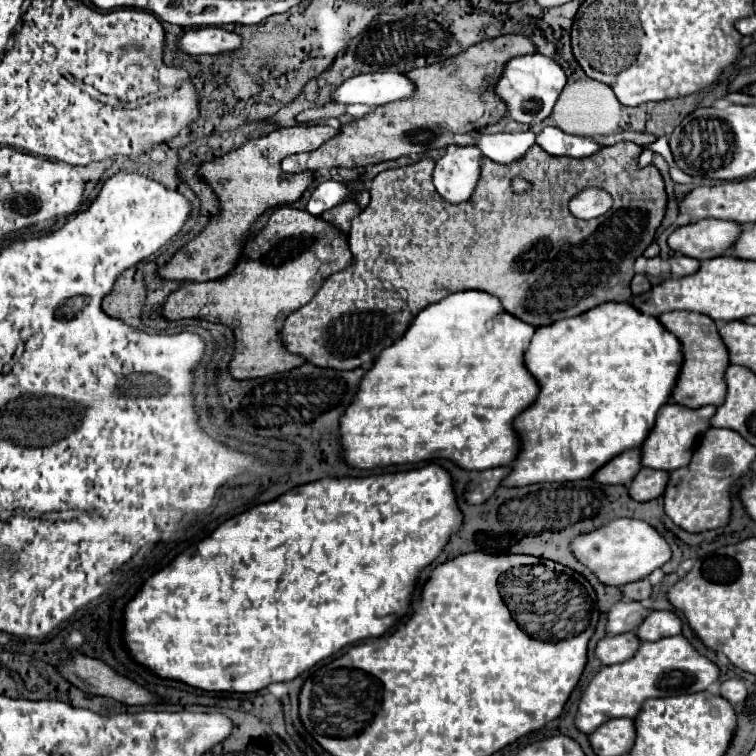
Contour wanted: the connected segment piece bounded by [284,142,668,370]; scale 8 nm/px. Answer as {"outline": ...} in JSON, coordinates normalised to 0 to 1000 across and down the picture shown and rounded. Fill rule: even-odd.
{"outline":[[[817,188],[812,193],[802,193],[796,196],[794,201],[788,201],[786,206],[778,206],[778,209],[735,209],[735,206],[728,206],[725,201],[720,201],[714,193],[709,196],[701,196],[701,201],[685,212],[685,217],[675,217],[675,220],[664,220],[664,217],[653,217],[651,212],[638,212],[638,230],[635,230],[635,241],[632,241],[632,249],[627,251],[627,259],[616,267],[616,270],[593,270],[590,265],[585,265],[585,259],[579,259],[579,254],[574,251],[574,243],[571,243],[571,225],[574,225],[574,212],[571,209],[561,209],[550,217],[542,217],[542,220],[532,220],[532,222],[519,222],[519,225],[508,225],[503,228],[495,238],[492,238],[492,249],[489,249],[489,257],[492,257],[492,265],[489,270],[484,272],[484,278],[479,278],[468,291],[466,291],[466,299],[463,299],[463,331],[468,336],[468,349],[460,352],[458,357],[447,360],[447,362],[439,362],[429,376],[426,381],[418,386],[418,392],[413,394],[410,402],[394,407],[392,413],[386,413],[378,426],[376,426],[376,455],[384,466],[389,468],[399,468],[410,481],[415,484],[426,484],[426,487],[442,487],[442,489],[468,489],[468,487],[489,487],[495,481],[495,476],[503,471],[505,463],[511,463],[513,458],[519,458],[524,450],[529,450],[529,444],[534,444],[537,434],[542,434],[548,418],[569,405],[569,402],[577,402],[579,397],[590,394],[593,389],[601,389],[603,384],[643,384],[643,386],[651,386],[653,392],[659,392],[664,399],[667,399],[667,407],[675,410],[675,415],[685,418],[688,423],[698,426],[698,429],[706,429],[706,431],[725,431],[725,429],[733,429],[735,423],[743,423],[743,421],[754,421],[754,418],[765,418],[767,413],[775,413],[796,399],[807,399],[807,397],[833,397],[836,386],[833,386],[833,370],[839,365],[839,344],[844,339],[852,336],[852,331],[862,323],[865,317],[865,310],[868,310],[868,302],[873,299],[878,283],[881,283],[881,270],[884,270],[884,259],[881,259],[881,249],[878,249],[878,238],[870,228],[870,222],[865,217],[860,220],[852,220],[847,222],[844,220],[844,206],[849,204],[849,193],[839,190],[839,188]],[[680,233],[688,233],[693,238],[698,238],[704,243],[704,251],[701,257],[680,257],[675,251],[675,238]],[[780,246],[788,246],[788,249],[799,249],[812,270],[810,275],[786,288],[786,291],[767,291],[762,286],[754,283],[751,278],[751,267],[765,257],[770,254],[772,249],[780,249]],[[521,384],[534,384],[537,394],[521,394]]]}

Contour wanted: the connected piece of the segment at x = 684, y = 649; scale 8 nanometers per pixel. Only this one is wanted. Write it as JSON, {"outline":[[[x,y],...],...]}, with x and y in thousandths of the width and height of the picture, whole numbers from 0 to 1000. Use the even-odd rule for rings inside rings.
{"outline":[[[902,839],[876,844],[870,849],[849,849],[849,857],[841,862],[836,873],[812,881],[799,881],[783,897],[767,926],[762,960],[772,971],[780,971],[791,960],[796,960],[799,952],[825,950],[825,947],[841,950],[849,931],[860,923],[926,915],[934,913],[942,902],[950,902],[950,897],[952,897],[950,881],[934,868],[929,868]]]}

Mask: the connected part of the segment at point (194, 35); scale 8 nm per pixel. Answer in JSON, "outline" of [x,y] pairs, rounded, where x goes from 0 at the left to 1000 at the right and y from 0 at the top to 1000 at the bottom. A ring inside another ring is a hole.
{"outline":[[[291,34],[249,40],[238,50],[238,66],[246,71],[296,71],[317,63],[320,48],[315,42],[304,42]]]}

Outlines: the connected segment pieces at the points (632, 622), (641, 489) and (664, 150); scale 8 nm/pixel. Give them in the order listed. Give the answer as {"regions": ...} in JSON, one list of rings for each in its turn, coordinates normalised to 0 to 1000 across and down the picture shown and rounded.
{"regions":[[[[820,794],[812,799],[804,810],[804,839],[825,839],[825,836],[841,836],[849,820],[860,812],[857,804],[852,804],[841,794]]],[[[849,619],[849,624],[844,624],[844,630],[833,638],[831,651],[844,664],[857,664],[857,661],[873,659],[881,640],[884,640],[884,630],[886,627],[878,622]]],[[[870,183],[868,188],[860,190],[860,196],[870,204],[878,206],[878,212],[884,212],[884,217],[889,220],[892,217],[892,209],[889,209],[889,201],[886,201],[886,193],[884,193],[884,183]]]]}

